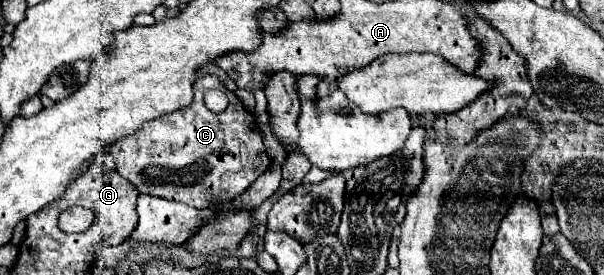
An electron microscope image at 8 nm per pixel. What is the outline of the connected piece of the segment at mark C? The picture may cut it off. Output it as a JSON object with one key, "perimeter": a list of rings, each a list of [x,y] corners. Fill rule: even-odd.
{"perimeter":[[[204,75],[194,83],[192,105],[144,123],[138,133],[114,143],[110,155],[116,161],[116,171],[132,183],[138,193],[192,207],[212,207],[214,203],[232,201],[270,165],[268,147],[264,145],[254,115],[216,75]],[[206,89],[220,89],[228,95],[230,105],[224,113],[212,113],[206,109],[202,97]]]}

